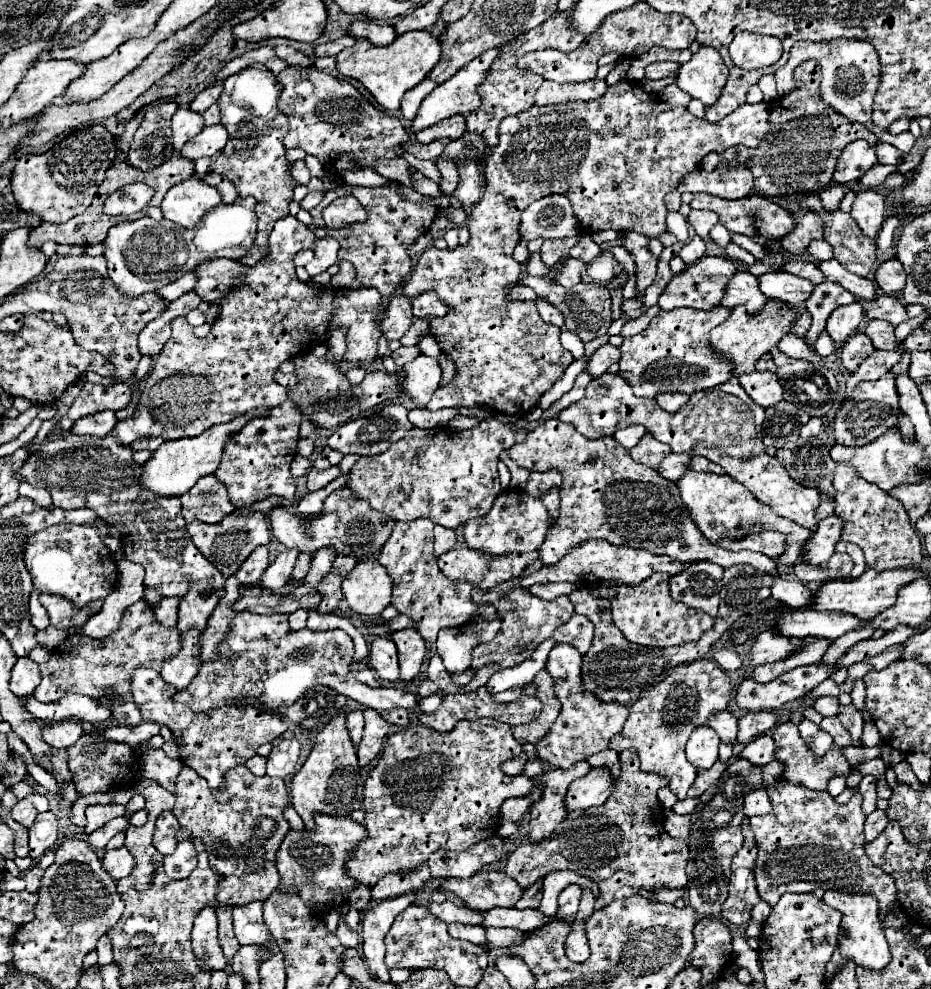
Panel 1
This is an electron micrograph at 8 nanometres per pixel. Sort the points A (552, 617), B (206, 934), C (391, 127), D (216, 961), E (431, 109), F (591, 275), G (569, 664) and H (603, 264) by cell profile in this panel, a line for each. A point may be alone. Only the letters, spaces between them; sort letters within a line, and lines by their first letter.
A
B D
C
E
F H
G

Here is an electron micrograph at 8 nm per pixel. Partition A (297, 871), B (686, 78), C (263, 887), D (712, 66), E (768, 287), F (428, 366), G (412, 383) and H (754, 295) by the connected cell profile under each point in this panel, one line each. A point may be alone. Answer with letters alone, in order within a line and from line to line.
A
B D
C
E
F G
H

